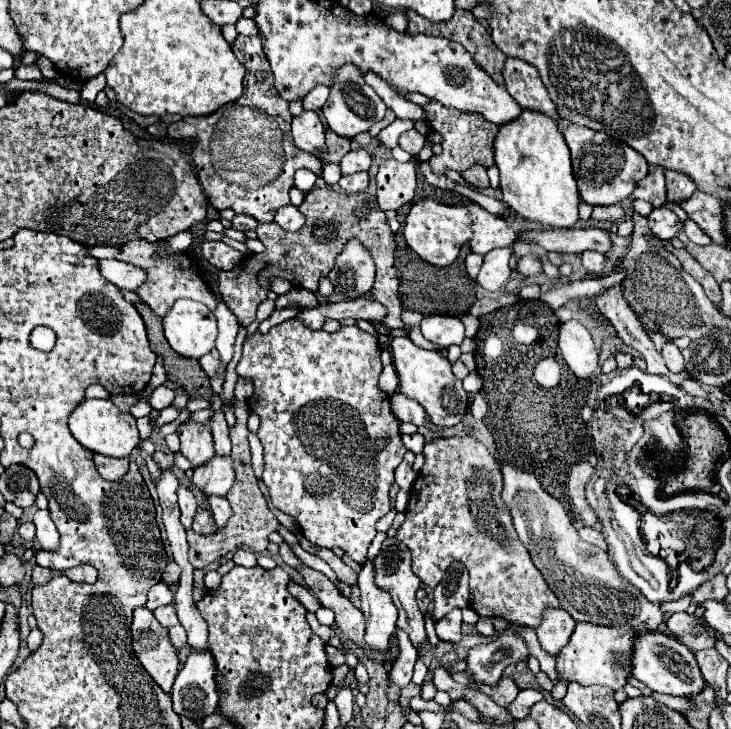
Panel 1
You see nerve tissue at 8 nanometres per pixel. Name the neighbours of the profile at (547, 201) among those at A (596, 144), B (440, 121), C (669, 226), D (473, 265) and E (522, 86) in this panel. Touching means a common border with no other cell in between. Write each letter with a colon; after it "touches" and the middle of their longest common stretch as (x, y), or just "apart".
A: touches (571, 162)
B: touches (493, 145)
C: apart
D: apart
E: touches (543, 114)

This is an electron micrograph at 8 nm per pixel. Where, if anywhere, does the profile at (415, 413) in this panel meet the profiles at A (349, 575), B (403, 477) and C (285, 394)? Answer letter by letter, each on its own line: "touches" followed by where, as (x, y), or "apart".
A: apart
B: apart
C: touches (392, 411)

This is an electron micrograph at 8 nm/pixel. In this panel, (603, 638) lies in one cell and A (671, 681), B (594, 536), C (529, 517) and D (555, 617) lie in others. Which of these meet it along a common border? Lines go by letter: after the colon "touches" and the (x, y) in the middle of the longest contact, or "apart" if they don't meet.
A: touches (631, 651)
B: apart
C: touches (607, 625)
D: touches (568, 639)

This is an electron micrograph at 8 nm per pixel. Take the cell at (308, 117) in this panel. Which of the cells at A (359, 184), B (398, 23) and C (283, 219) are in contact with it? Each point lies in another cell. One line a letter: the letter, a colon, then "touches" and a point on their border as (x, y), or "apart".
A: apart
B: apart
C: apart

